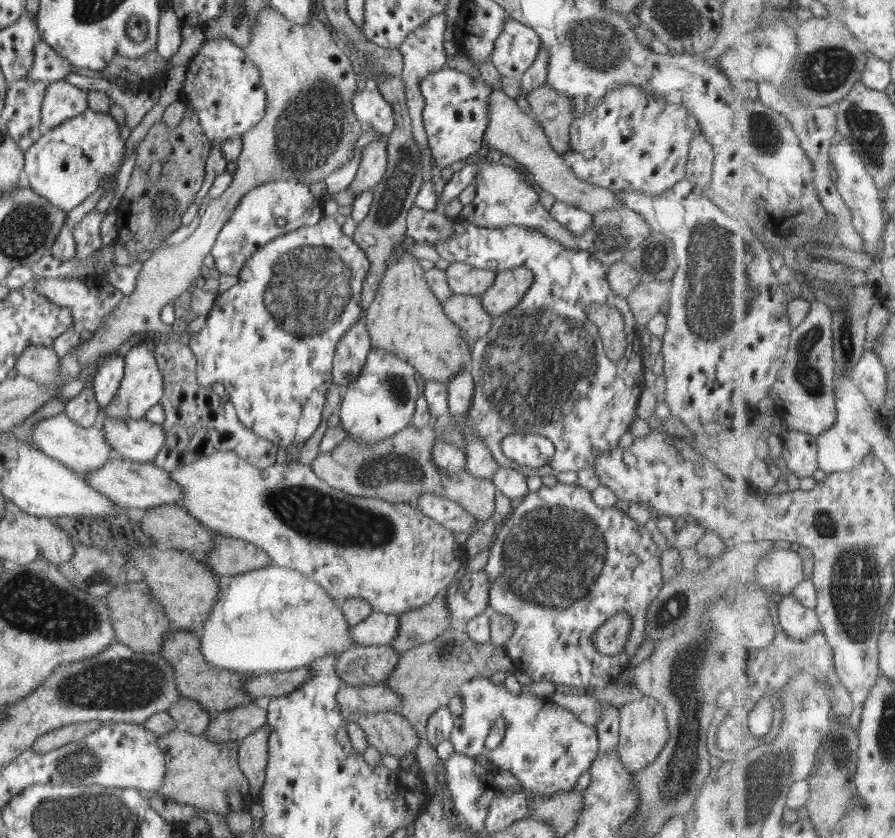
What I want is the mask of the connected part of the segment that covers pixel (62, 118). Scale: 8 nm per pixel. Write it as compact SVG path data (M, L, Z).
M66 80L52 82L46 88L42 101L42 133L83 114L87 109L87 92L72 86Z

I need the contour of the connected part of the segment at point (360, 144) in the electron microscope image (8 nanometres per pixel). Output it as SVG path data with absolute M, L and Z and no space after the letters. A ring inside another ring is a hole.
M370 130L370 132L362 133L362 136L356 139L356 142L353 144L353 155L351 159L340 168L337 168L332 174L329 174L325 179L328 197L346 190L351 185L362 160L364 147L373 142L373 140L383 137L386 140L388 139L388 136L382 136L374 130Z

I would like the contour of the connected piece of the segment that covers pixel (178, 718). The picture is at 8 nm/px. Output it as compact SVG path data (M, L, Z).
M182 696L166 711L181 728L198 735L204 734L213 714L204 710L198 701Z

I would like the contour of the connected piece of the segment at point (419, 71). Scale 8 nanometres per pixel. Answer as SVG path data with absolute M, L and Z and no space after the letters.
M444 12L431 16L423 25L414 29L410 34L400 43L400 48L397 50L402 52L404 57L404 68L401 73L404 87L406 87L406 106L408 107L408 115L412 121L412 137L418 145L421 152L421 163L423 164L423 180L422 188L416 196L415 205L424 210L435 210L439 208L436 204L436 194L434 192L434 184L432 183L432 163L431 148L429 147L429 140L425 128L423 126L422 112L425 101L420 93L420 80L426 78L428 74L432 74L438 70L445 68L447 60L447 52L444 50L444 31L447 28L446 15Z

